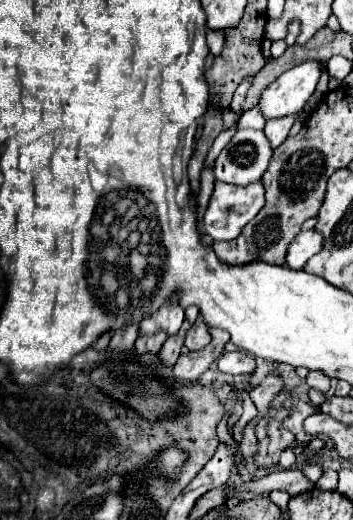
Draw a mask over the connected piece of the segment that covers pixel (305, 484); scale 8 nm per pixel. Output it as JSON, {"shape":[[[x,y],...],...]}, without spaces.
{"shape":[[[288,469],[273,471],[272,474],[261,479],[244,482],[235,489],[241,491],[241,488],[246,488],[246,491],[259,495],[270,494],[274,490],[282,490],[287,491],[290,496],[296,496],[314,487],[300,470]]]}

